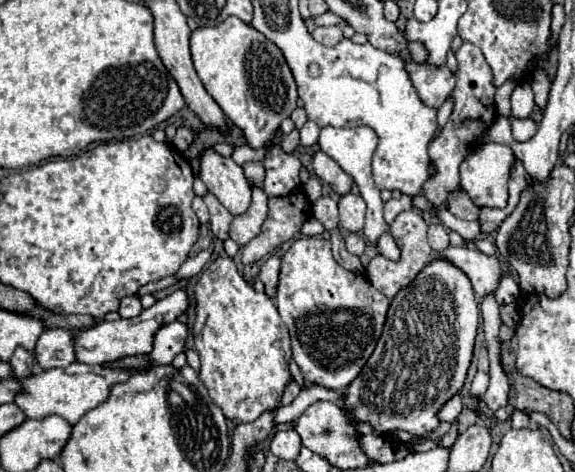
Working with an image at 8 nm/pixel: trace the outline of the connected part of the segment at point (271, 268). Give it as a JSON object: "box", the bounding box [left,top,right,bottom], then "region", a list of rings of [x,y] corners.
{"box":[256,256,280,298],"region":[[[270,256],[270,258],[262,264],[262,268],[260,268],[258,276],[256,276],[256,280],[260,280],[260,282],[264,284],[264,292],[266,292],[270,298],[276,296],[278,274],[280,274],[280,258],[278,258],[278,256]]]}

